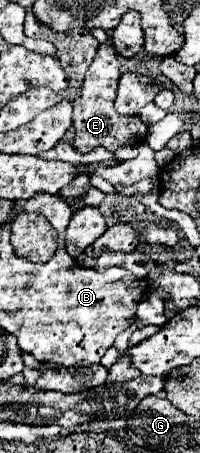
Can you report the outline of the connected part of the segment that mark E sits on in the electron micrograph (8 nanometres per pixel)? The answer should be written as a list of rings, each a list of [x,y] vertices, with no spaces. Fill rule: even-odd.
[[[109,37],[107,43],[99,45],[97,55],[87,69],[81,97],[77,97],[73,101],[73,127],[75,127],[73,147],[79,153],[89,153],[95,147],[105,147],[109,151],[115,151],[123,145],[139,145],[145,139],[147,125],[141,121],[141,117],[139,115],[119,115],[113,107],[119,77],[121,77],[121,65],[117,61],[117,53],[115,53],[113,41]]]

